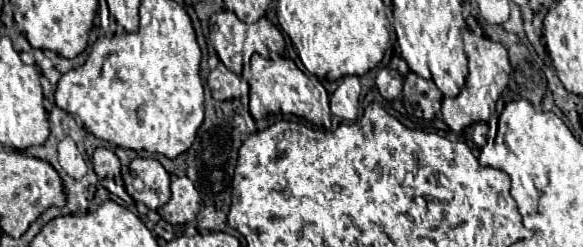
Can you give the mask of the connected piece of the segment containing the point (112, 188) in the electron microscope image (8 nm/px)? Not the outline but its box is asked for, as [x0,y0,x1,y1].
[100,176,135,206]

